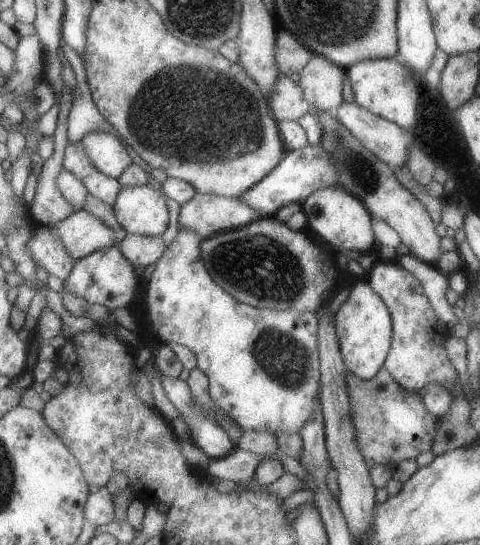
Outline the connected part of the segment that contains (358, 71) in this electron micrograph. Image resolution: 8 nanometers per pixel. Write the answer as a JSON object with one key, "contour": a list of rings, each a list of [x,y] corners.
{"contour":[[[394,57],[358,61],[346,69],[346,78],[350,81],[354,102],[360,107],[395,123],[402,129],[409,129],[414,125],[418,79]]]}

